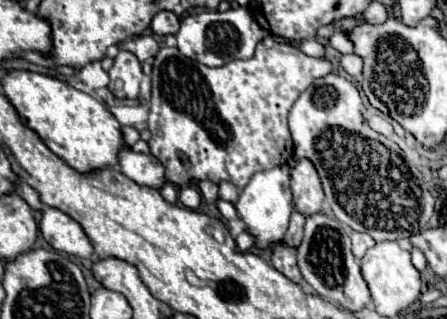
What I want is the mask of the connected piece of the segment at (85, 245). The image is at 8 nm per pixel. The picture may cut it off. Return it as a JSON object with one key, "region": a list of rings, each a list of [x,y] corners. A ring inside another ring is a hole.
{"region":[[[46,207],[40,219],[42,237],[56,249],[76,257],[92,257],[92,245],[84,229],[66,213],[54,207]]]}

